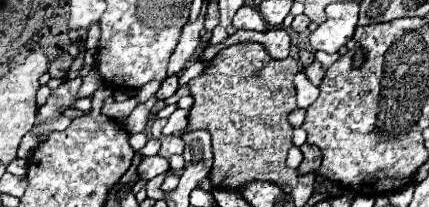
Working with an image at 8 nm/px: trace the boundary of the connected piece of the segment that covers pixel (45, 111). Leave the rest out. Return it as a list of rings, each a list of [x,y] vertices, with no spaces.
[[[74,78],[74,80],[66,80],[62,82],[48,98],[48,102],[44,106],[38,108],[38,114],[36,114],[36,126],[40,122],[46,122],[46,120],[52,120],[56,116],[60,116],[64,108],[72,106],[76,100],[78,100],[78,90],[80,90],[80,84],[82,84],[82,78]]]

